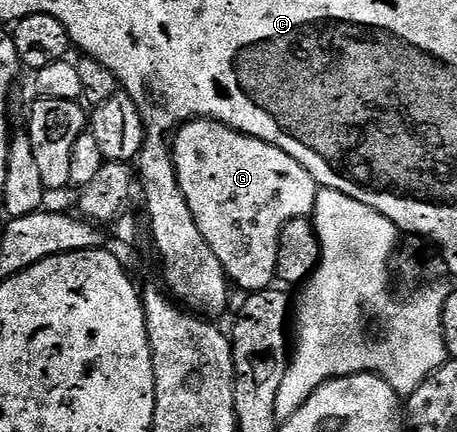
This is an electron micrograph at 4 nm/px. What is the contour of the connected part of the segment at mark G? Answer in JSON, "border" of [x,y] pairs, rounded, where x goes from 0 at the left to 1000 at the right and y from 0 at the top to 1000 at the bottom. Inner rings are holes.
{"border":[[[422,273],[392,289],[383,315],[385,326],[374,326],[372,340],[394,438],[433,514],[433,532],[442,532],[442,551],[451,551],[477,606],[486,606],[501,650],[514,664],[519,657],[536,667],[543,681],[597,664],[606,646],[608,569],[621,516],[637,507],[663,509],[691,488],[696,428],[689,412],[613,343],[534,315],[527,306],[510,306],[468,278]]]}

